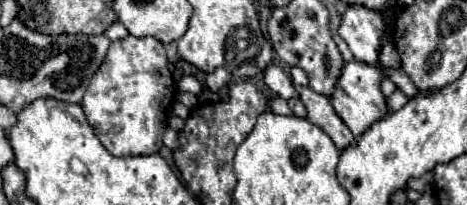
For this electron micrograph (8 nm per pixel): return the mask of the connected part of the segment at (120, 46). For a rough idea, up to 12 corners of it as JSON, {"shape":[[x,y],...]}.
{"shape":[[159,40],[111,42],[81,108],[113,156],[157,154],[173,78]]}

